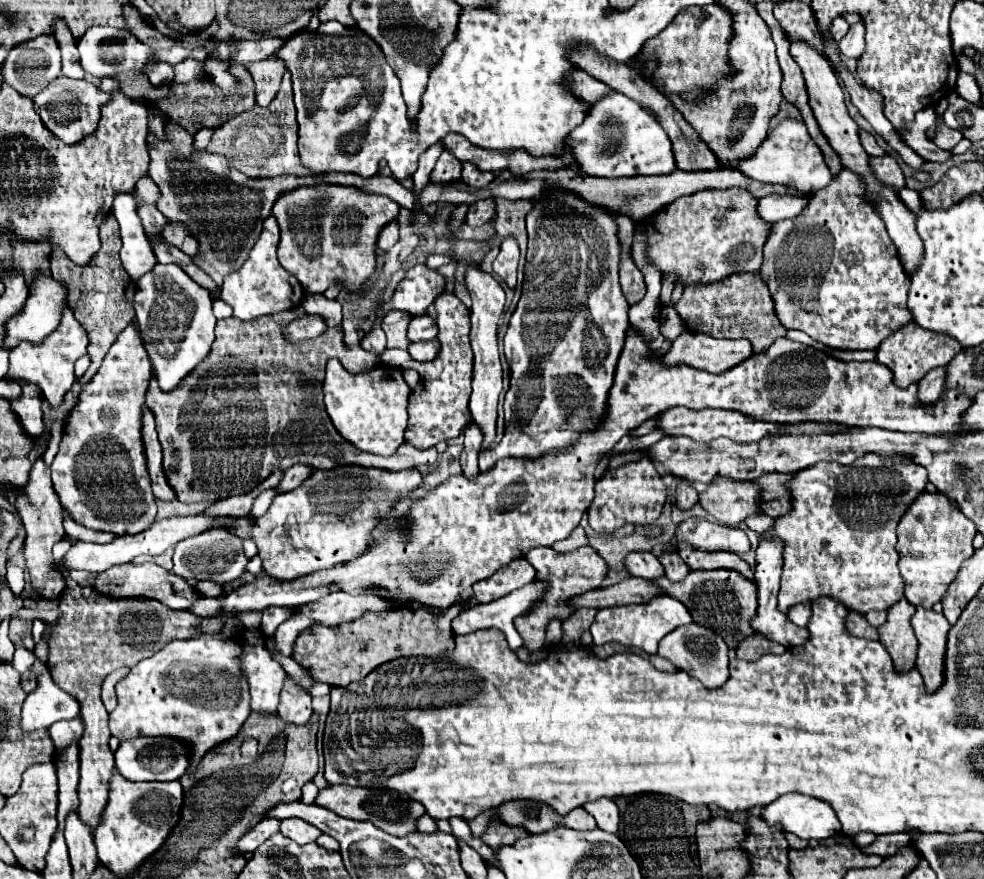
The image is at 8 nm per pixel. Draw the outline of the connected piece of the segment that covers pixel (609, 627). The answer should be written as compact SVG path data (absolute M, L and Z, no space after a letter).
M661 595L661 597L655 597L653 601L641 603L641 605L599 609L595 621L591 623L591 635L593 635L593 643L595 645L617 641L617 643L627 645L627 647L639 647L645 653L653 655L653 653L657 653L659 641L667 633L671 633L679 625L687 625L691 621L693 621L693 617L691 617L691 613L687 611L687 607L681 601L675 601L673 597Z

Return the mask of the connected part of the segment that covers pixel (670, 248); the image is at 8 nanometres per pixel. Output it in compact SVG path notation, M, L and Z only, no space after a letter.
M709 189L685 195L641 221L647 231L649 259L665 273L675 271L687 285L719 281L731 273L759 271L763 245L771 233L771 223L757 215L757 199L741 189Z

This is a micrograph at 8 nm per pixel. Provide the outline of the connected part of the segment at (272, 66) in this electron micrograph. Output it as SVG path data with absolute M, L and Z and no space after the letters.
M269 57L269 59L257 61L257 63L249 63L247 69L255 81L255 103L259 107L267 107L279 91L281 77L285 73L283 63Z

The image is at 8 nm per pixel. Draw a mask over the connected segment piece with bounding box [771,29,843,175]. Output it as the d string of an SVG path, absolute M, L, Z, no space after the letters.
M773 29L771 35L773 35L773 41L777 45L777 57L779 57L779 65L781 65L781 71L783 71L783 85L781 85L783 97L785 97L785 101L793 103L799 109L799 113L801 113L801 117L803 117L803 121L807 125L807 131L809 131L811 139L823 151L829 169L835 175L835 173L839 173L843 169L841 161L833 153L831 145L825 139L825 135L819 131L819 125L817 125L817 121L815 121L815 117L811 113L811 107L809 107L809 101L807 101L807 89L803 85L801 69L795 65L795 61L791 61L791 55L789 55L789 39L787 39L787 35L781 29Z

